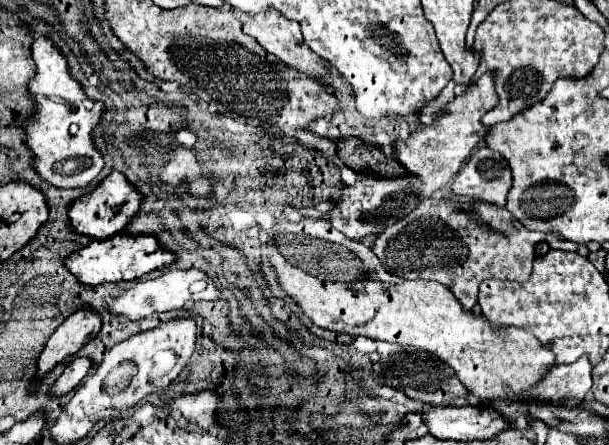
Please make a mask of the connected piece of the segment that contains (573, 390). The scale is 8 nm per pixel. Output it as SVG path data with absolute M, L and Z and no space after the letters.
M579 357L575 363L557 365L541 385L529 389L525 397L533 397L539 401L575 401L585 399L593 385L591 379L591 361L589 357Z

